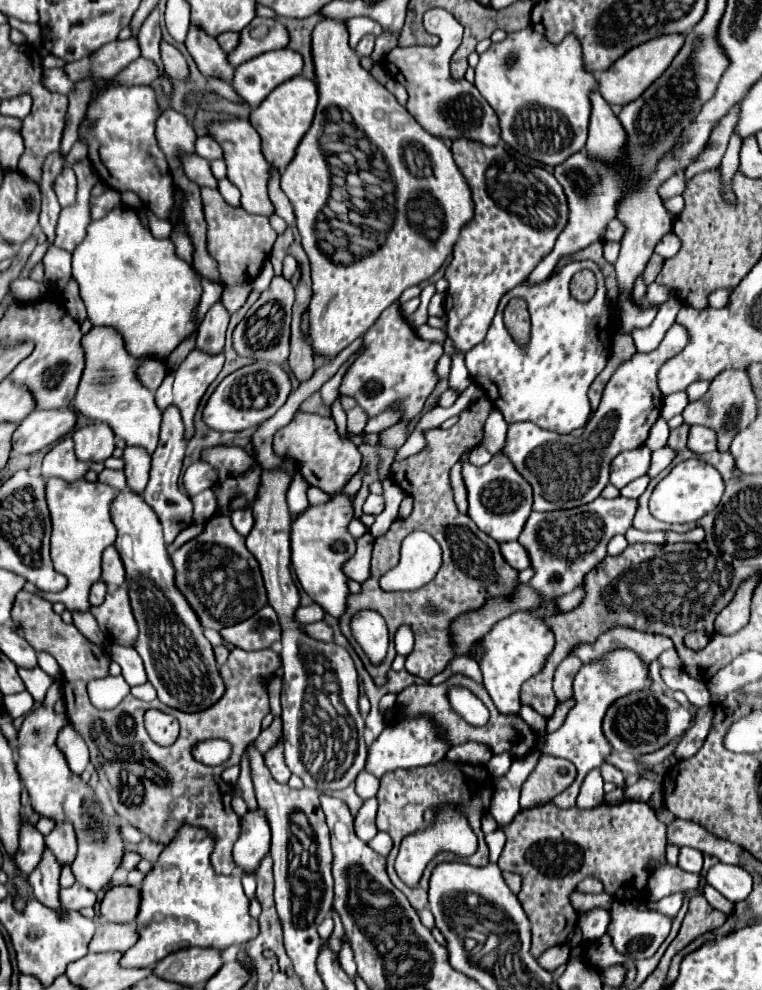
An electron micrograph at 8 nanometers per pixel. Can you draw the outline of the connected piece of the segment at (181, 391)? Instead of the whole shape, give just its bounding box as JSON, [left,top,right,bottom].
[174,348,224,438]

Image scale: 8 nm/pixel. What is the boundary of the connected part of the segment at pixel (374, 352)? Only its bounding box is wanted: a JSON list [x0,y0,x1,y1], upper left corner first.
[340,302,442,424]

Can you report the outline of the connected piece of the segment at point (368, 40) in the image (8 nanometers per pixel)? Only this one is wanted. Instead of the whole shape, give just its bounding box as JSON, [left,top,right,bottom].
[356,34,374,56]

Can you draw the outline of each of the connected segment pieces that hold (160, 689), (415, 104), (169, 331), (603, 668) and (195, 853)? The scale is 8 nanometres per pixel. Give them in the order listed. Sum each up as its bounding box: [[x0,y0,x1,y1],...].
[[110,490,224,712],[384,20,500,146],[72,208,200,360],[540,648,652,808],[120,824,258,968]]

